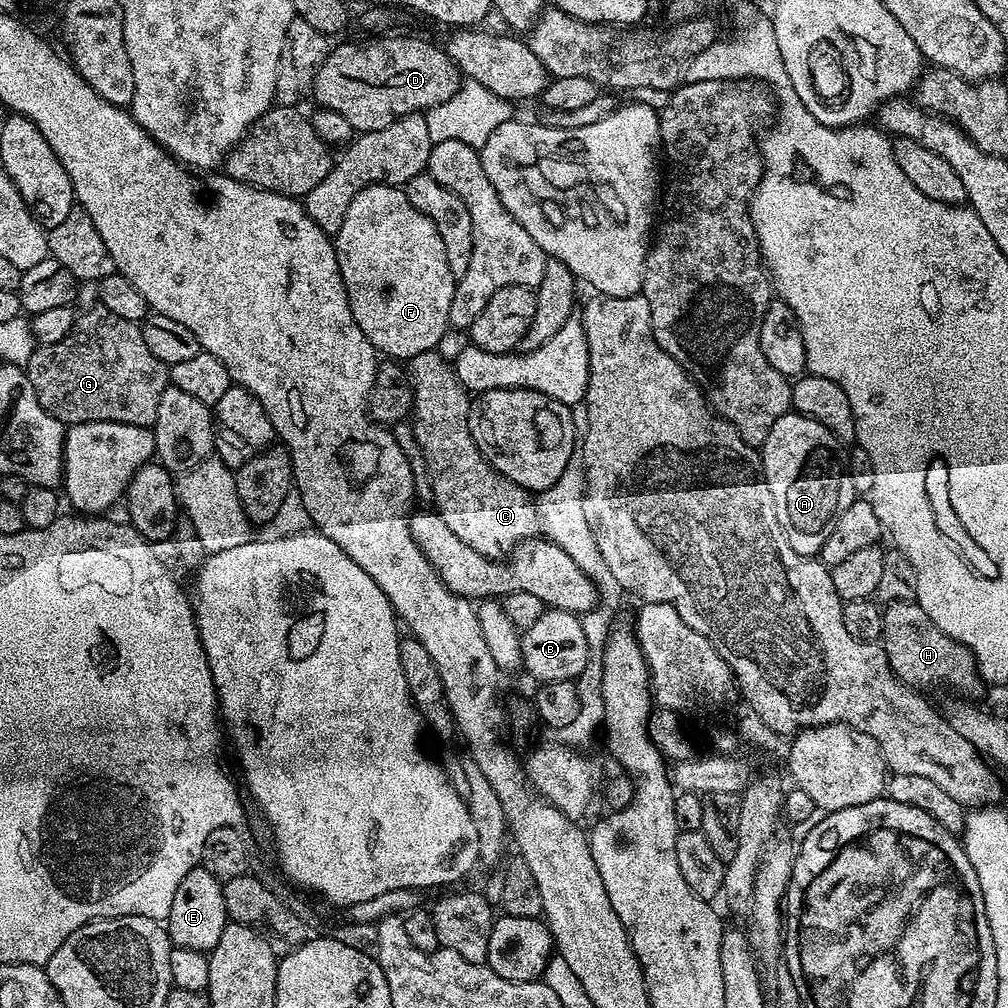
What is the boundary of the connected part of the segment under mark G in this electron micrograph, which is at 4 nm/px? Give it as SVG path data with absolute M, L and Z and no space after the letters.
M95 306L89 312L81 311L77 315L76 325L73 326L71 334L66 338L62 338L62 342L36 346L33 353L30 354L26 371L30 378L30 386L34 386L34 394L38 394L38 402L51 416L58 418L61 424L65 426L85 424L86 422L122 422L123 424L138 426L139 428L151 428L158 414L158 398L162 398L162 390L170 387L169 365L164 364L158 358L154 358L154 354L150 354L150 349L146 347L146 338L142 338L141 325L134 321L126 321L124 318L112 314L110 310L101 306Z

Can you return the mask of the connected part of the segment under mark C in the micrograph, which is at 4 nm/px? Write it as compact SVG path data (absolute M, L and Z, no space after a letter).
M433 350L418 354L410 362L410 379L412 382L412 414L410 423L412 433L424 455L427 479L432 479L432 500L435 511L454 534L468 546L474 546L478 554L489 558L504 558L518 547L523 540L531 540L537 535L542 521L533 497L522 486L510 482L500 472L495 472L487 458L478 450L470 434L468 410L470 393L458 382L455 367L440 357L439 351Z

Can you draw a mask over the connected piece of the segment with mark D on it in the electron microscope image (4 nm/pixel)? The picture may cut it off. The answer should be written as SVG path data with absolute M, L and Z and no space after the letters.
M384 34L381 40L372 40L369 44L340 44L329 51L327 58L322 62L322 66L318 70L318 74L312 83L311 95L316 96L316 104L322 108L329 108L330 110L338 110L338 114L342 114L350 122L350 126L357 133L369 132L370 130L382 130L382 126L390 126L390 122L394 122L398 118L402 118L411 112L424 112L429 108L438 106L442 102L446 102L446 98L454 98L454 94L460 89L462 83L462 73L457 68L454 61L452 61L448 53L444 51L443 47L431 44L428 40L419 40L416 36L388 36L392 34Z

